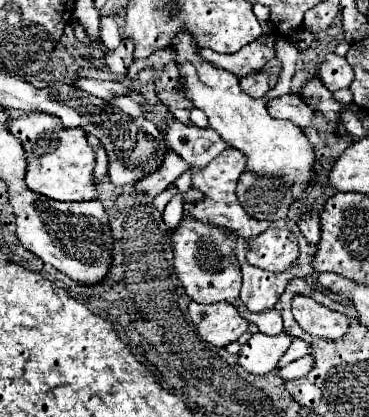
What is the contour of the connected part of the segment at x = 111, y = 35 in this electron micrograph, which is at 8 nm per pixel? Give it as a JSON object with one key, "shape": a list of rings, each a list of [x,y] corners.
{"shape":[[[102,16],[102,20],[100,20],[100,38],[102,38],[104,46],[110,48],[110,50],[118,48],[118,44],[122,42],[118,26],[110,16]]]}

